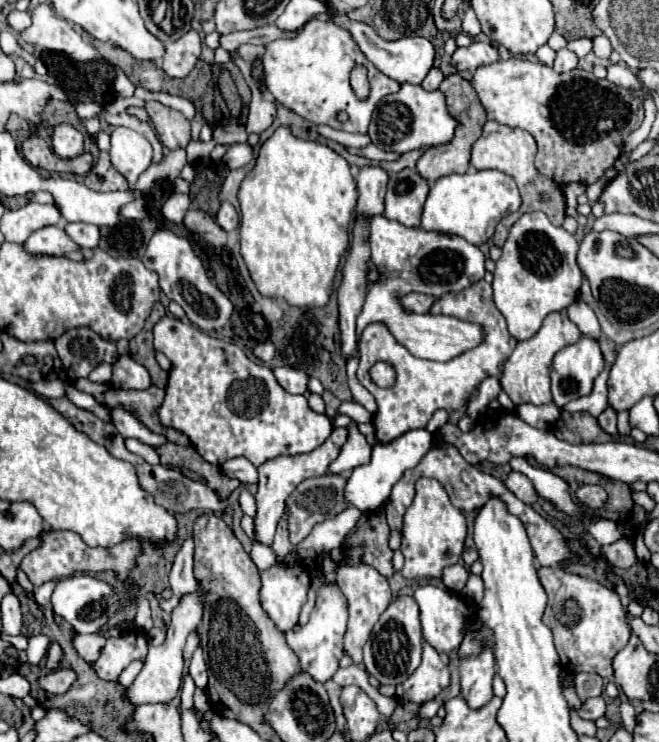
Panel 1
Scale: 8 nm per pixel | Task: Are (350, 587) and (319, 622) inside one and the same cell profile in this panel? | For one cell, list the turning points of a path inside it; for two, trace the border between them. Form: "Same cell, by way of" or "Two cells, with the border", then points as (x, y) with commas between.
Two cells, with the border (336, 584), (338, 585), (340, 592), (344, 595), (344, 598), (347, 600), (348, 621), (346, 633), (343, 637), (344, 652)

